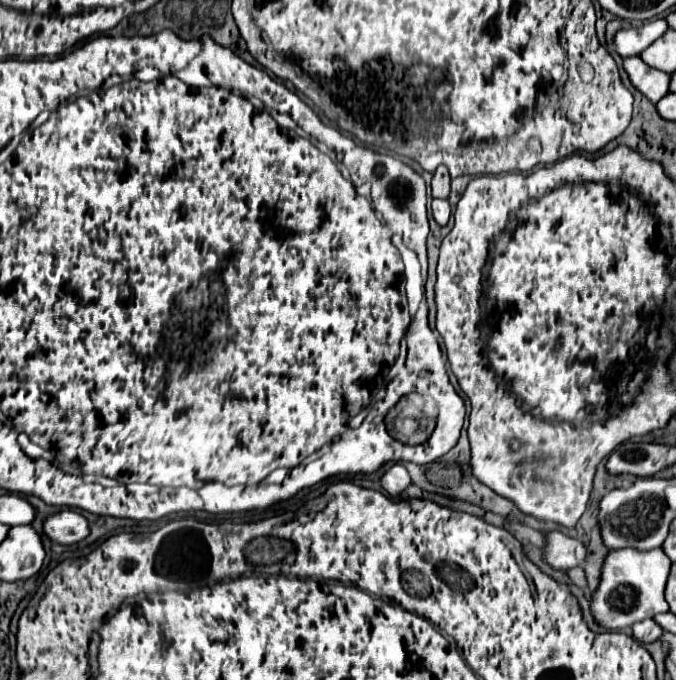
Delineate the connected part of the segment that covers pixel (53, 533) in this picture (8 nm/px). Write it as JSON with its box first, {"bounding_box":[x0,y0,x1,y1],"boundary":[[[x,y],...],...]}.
{"bounding_box":[44,510,88,544],"boundary":[[[74,510],[50,514],[44,520],[44,534],[58,544],[76,544],[88,536],[88,520]]]}

